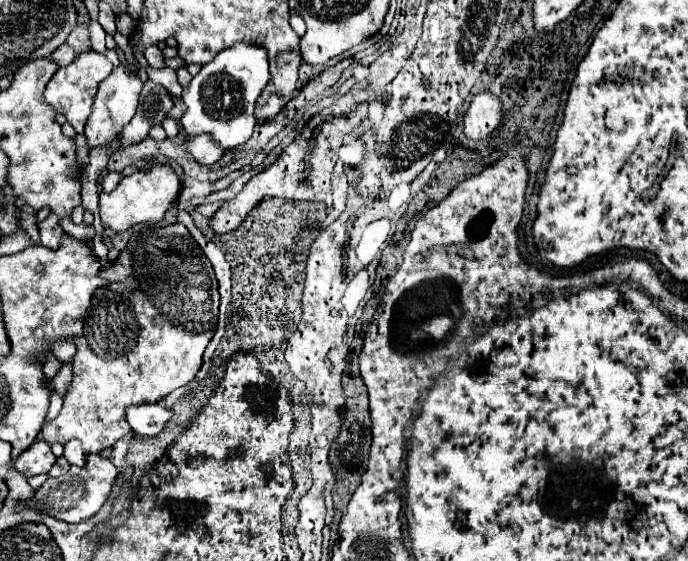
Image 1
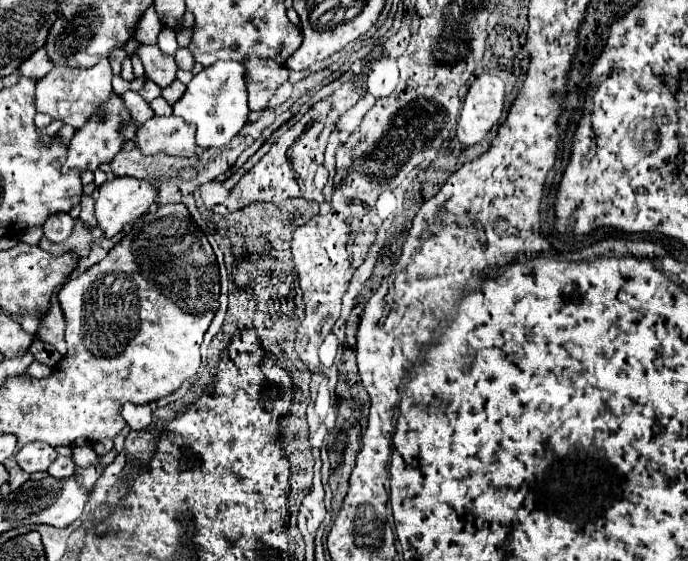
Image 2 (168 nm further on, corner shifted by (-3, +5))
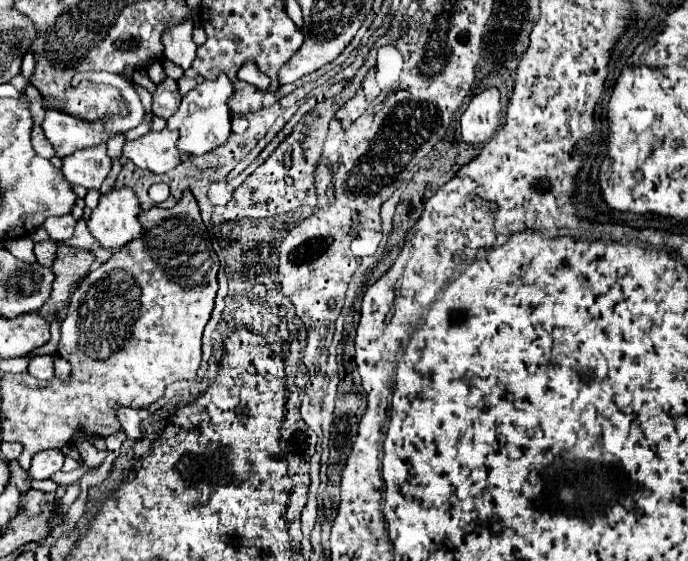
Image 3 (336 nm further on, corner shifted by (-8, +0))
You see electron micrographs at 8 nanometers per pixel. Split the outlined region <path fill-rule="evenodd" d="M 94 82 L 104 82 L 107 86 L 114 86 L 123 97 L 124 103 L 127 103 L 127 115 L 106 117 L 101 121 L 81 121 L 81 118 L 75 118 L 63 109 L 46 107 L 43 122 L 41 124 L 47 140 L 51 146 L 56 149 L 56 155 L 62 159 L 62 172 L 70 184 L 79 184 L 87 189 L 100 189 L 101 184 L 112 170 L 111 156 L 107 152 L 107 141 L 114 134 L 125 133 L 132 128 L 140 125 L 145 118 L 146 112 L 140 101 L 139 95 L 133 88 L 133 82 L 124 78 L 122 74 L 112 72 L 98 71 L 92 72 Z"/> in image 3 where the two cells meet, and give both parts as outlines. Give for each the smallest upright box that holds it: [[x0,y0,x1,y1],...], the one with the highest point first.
[[41,71,146,158],[62,143,113,189]]

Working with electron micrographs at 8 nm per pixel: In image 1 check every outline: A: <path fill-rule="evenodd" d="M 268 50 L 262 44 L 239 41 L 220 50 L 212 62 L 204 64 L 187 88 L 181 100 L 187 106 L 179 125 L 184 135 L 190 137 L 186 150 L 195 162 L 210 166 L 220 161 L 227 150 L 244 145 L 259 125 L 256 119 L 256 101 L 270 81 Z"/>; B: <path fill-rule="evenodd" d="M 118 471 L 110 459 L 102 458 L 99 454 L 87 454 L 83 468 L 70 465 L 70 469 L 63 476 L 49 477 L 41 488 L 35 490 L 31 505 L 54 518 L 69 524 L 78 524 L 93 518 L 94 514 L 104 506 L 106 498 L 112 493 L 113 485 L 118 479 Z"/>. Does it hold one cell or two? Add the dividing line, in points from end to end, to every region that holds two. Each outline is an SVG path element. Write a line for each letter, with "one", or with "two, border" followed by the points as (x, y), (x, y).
A: two, border (190, 138), (199, 133), (209, 133), (226, 151)
B: one

